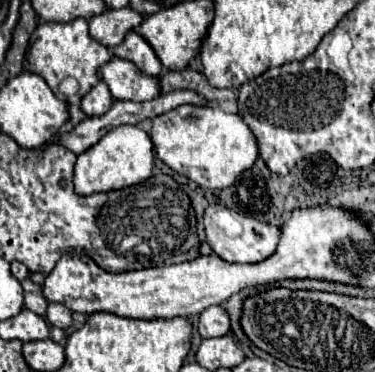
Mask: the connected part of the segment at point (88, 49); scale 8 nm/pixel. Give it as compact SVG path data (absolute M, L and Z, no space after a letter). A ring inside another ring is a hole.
M76 18L72 22L38 22L36 30L32 32L32 46L28 50L28 58L26 58L26 70L42 76L46 80L46 84L56 92L56 96L68 104L76 104L94 84L98 84L98 68L102 64L106 64L106 60L110 60L110 50L106 46L102 46L100 42L96 42L94 38L90 38L88 34L88 22L84 18ZM64 78L76 78L80 84L80 90L76 92L76 96L64 96L56 90L58 82Z

